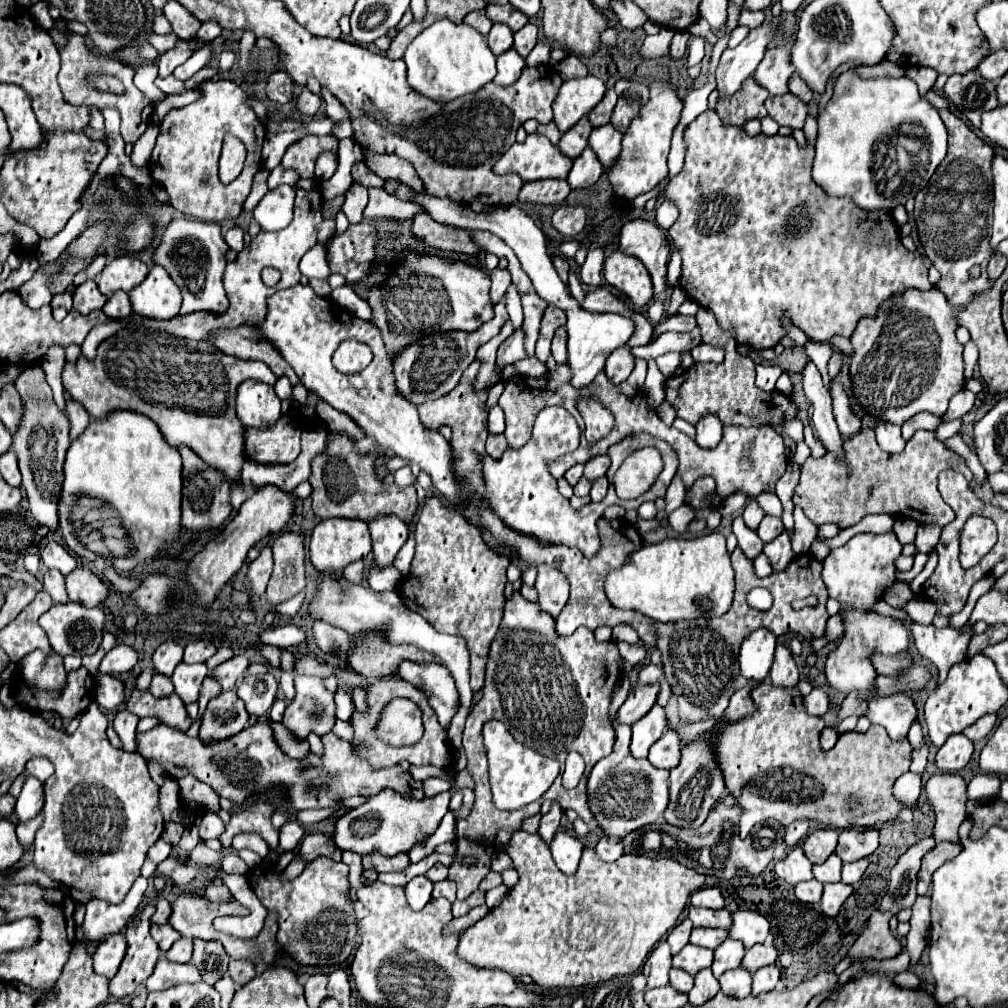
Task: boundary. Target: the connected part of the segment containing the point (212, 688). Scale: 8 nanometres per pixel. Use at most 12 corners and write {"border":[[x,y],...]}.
{"border":[[212,674],[202,682],[200,712],[204,712],[208,700],[222,692],[218,680]]}

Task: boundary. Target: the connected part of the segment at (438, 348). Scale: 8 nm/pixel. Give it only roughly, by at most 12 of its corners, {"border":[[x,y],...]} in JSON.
{"border":[[504,300],[476,332],[438,332],[394,354],[414,404],[448,394],[508,320]]}

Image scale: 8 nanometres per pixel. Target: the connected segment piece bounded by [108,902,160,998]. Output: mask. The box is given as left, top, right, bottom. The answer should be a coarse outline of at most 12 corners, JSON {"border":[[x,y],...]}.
{"border":[[154,902],[126,928],[126,956],[108,986],[132,994],[150,976],[160,950],[150,936]]}

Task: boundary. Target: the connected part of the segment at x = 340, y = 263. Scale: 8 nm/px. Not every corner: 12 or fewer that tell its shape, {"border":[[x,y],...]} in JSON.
{"border":[[372,224],[348,226],[326,242],[332,272],[356,284],[378,260]]}

